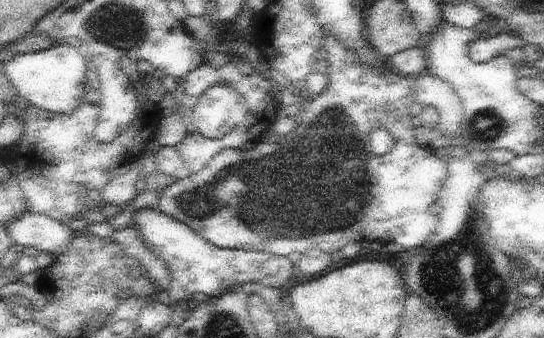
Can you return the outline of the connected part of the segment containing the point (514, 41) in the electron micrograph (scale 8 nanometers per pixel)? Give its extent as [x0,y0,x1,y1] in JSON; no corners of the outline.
[469,33,526,64]

